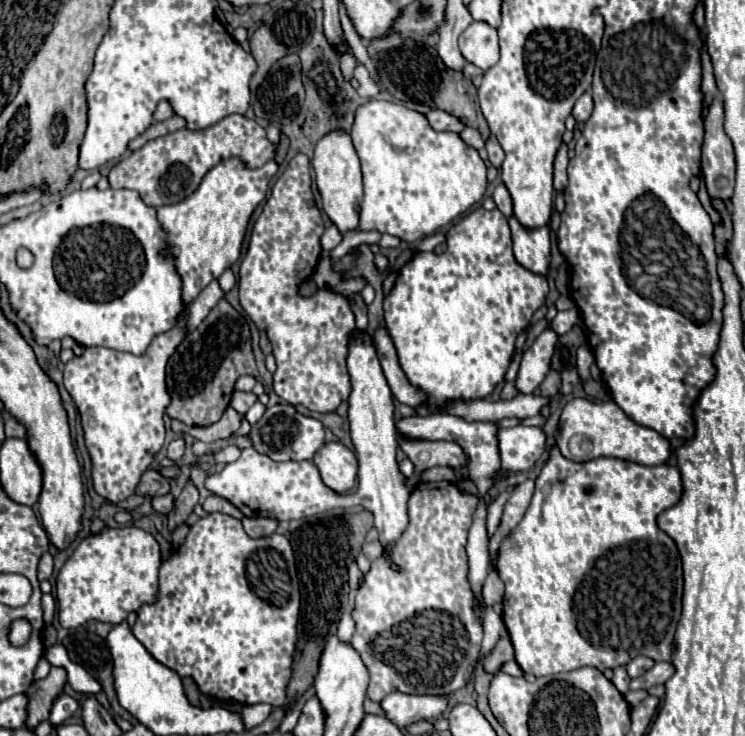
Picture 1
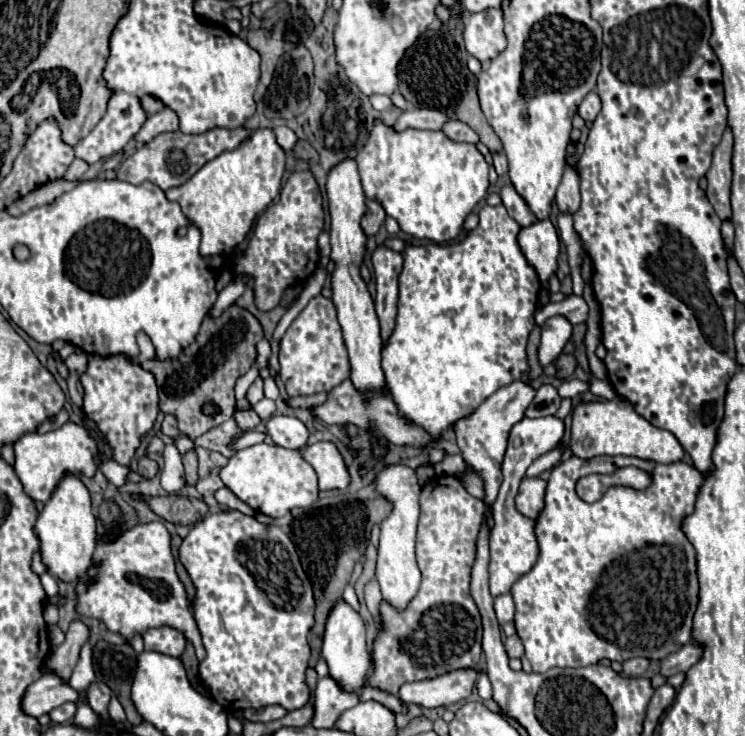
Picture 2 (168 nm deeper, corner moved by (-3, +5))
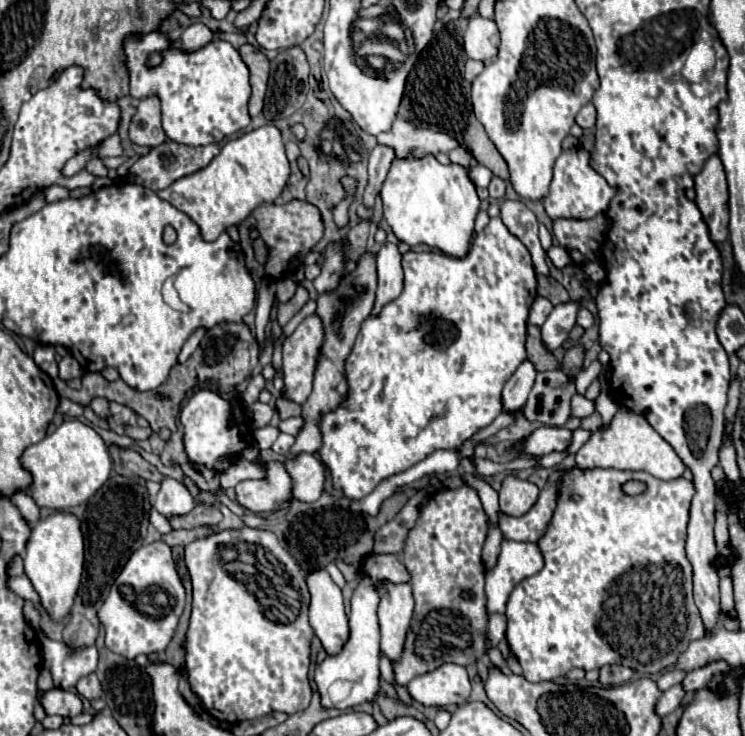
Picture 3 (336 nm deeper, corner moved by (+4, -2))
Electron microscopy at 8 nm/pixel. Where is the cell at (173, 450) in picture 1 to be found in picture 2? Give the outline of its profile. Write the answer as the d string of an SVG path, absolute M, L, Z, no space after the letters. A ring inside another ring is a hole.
M166 444L164 448L164 470L160 474L160 482L162 482L162 488L168 492L168 494L176 494L180 492L184 486L186 486L186 480L184 480L184 466L182 466L182 456L180 452L176 450L174 444Z

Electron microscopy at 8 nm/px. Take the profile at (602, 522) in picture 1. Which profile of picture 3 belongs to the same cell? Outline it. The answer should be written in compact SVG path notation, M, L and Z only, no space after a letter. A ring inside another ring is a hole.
M571 467L571 469L563 469L563 475L559 479L559 493L557 493L557 507L553 511L553 517L547 525L547 531L543 533L543 537L537 541L541 555L545 559L545 565L539 573L523 579L513 593L509 595L507 601L507 643L511 647L511 651L515 653L521 669L523 669L523 677L527 681L545 681L545 679L557 679L567 675L573 667L581 667L585 671L589 669L599 669L603 665L625 665L631 667L633 671L639 671L643 675L651 675L651 673L661 673L665 667L673 667L673 663L677 661L677 655L681 655L681 651L685 651L685 647L693 641L693 639L701 639L705 635L705 625L701 621L701 613L693 601L693 571L691 571L691 563L685 557L685 539L687 539L687 521L689 521L689 505L691 499L695 495L695 487L691 481L677 477L671 481L663 481L657 479L645 471L617 471L617 469L581 469L581 467ZM627 479L639 479L643 483L647 483L647 491L637 495L637 497L629 497L621 491L621 485ZM573 495L579 495L581 499L575 501ZM629 637L631 637L631 649L629 649Z

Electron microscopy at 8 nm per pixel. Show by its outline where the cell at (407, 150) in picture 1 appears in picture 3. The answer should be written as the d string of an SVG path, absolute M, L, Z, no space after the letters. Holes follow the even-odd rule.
M433 155L393 159L379 195L383 201L383 217L399 241L407 245L425 243L451 257L463 257L467 253L473 221L481 203L467 167L457 163L443 165Z

